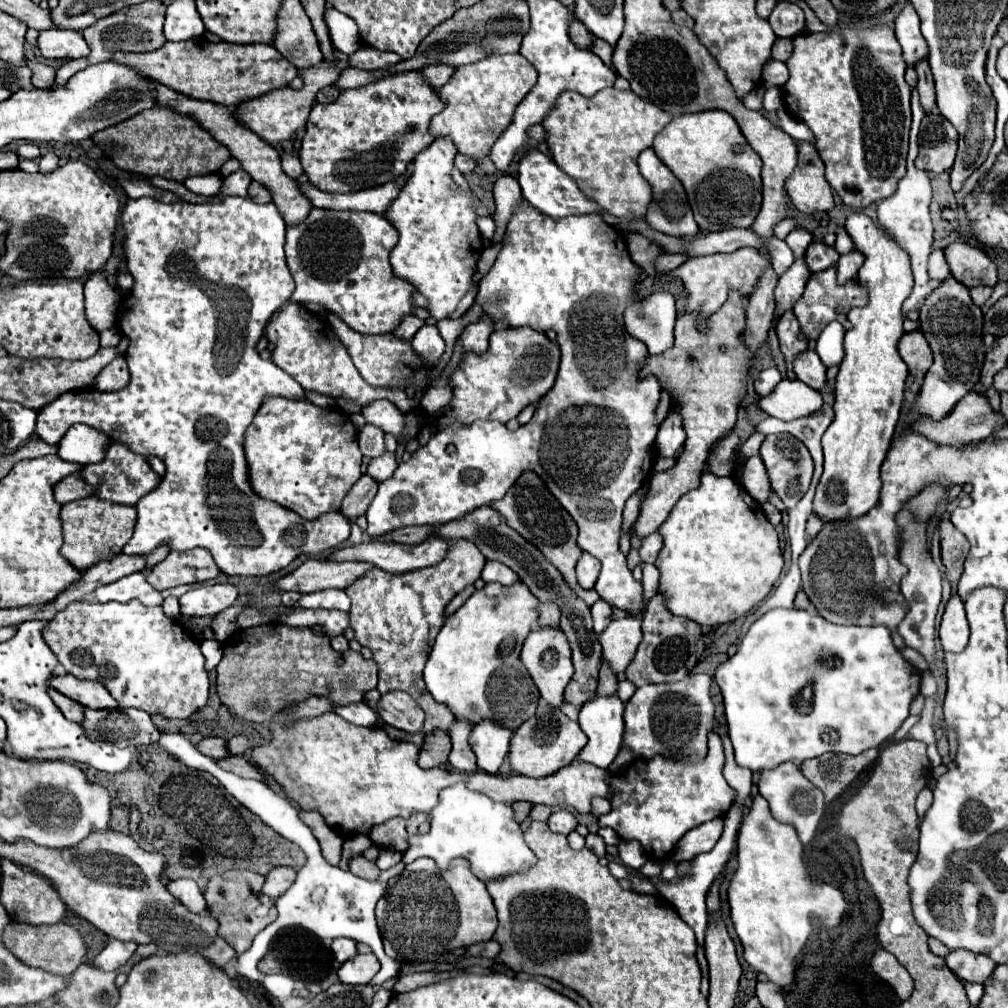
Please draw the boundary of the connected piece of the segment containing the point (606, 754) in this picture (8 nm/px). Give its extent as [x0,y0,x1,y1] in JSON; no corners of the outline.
[579,695,623,769]

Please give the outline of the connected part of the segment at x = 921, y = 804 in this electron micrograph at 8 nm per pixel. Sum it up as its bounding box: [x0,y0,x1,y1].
[917,787,933,817]

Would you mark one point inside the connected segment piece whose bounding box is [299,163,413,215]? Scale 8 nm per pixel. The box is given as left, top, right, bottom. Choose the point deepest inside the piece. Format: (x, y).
(375, 199)

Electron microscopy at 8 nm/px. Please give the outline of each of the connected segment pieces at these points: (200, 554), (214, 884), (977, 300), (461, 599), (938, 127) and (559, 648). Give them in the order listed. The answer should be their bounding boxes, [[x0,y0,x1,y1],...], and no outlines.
[[145,549,221,591],[205,871,277,953],[971,285,993,305],[447,585,475,615],[915,113,957,173],[521,629,573,707]]

